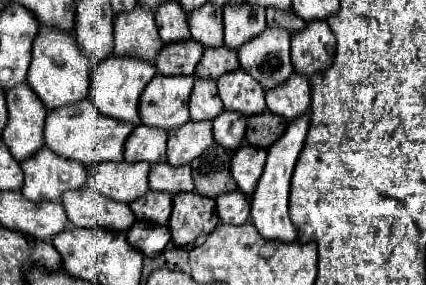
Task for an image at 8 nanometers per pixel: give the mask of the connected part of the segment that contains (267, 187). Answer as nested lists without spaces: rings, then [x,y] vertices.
[[[309,113],[307,117],[299,117],[299,121],[291,121],[283,137],[279,137],[279,141],[275,141],[271,149],[267,149],[265,171],[259,177],[255,193],[251,195],[251,221],[265,239],[277,239],[283,243],[291,243],[297,239],[297,229],[289,217],[289,181],[293,175],[293,167],[297,163],[297,157],[303,149],[307,129],[309,129]]]

